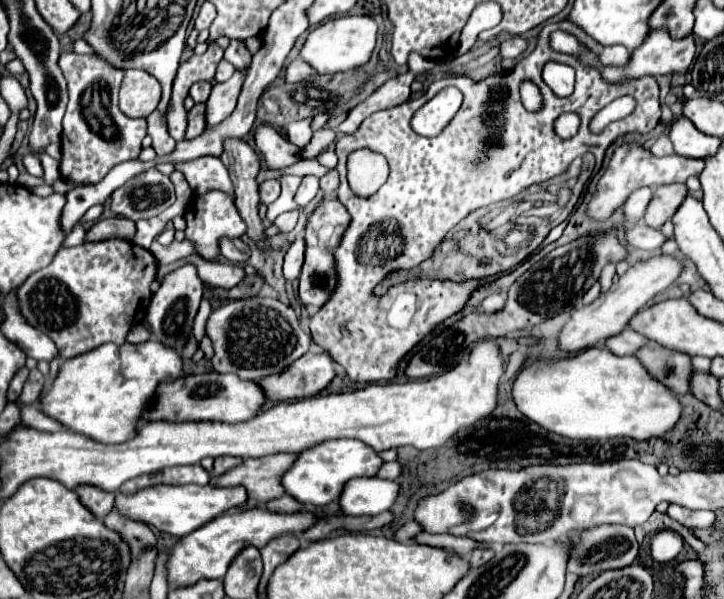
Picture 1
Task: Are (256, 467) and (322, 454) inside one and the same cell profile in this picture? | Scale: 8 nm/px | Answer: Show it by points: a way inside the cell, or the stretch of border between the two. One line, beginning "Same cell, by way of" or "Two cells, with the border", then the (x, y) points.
Two cells, with the border (287, 493), (284, 486), (282, 486), (282, 478), (284, 477), (284, 474), (286, 474), (286, 472), (292, 467), (292, 464), (298, 459), (298, 453)

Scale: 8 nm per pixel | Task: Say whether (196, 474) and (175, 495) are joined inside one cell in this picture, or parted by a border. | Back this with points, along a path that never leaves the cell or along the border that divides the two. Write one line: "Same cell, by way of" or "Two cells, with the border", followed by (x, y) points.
Two cells, with the border (118, 492), (125, 495), (132, 495), (135, 494), (138, 490), (144, 489), (145, 487), (159, 486), (162, 484), (206, 485), (210, 483)

